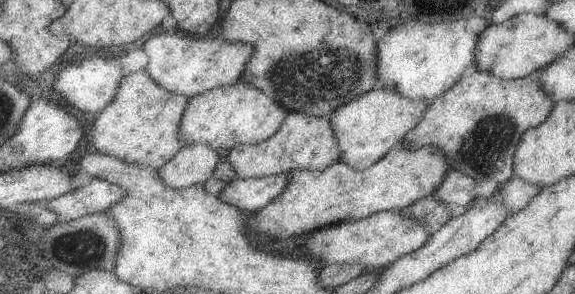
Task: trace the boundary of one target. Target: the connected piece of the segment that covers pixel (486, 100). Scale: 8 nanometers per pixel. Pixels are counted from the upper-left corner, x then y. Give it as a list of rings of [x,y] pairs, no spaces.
[[[470,66],[444,94],[428,102],[420,122],[402,136],[400,148],[433,146],[454,172],[477,183],[494,180],[499,185],[513,177],[512,156],[520,135],[544,122],[552,104],[532,76],[506,80]]]

